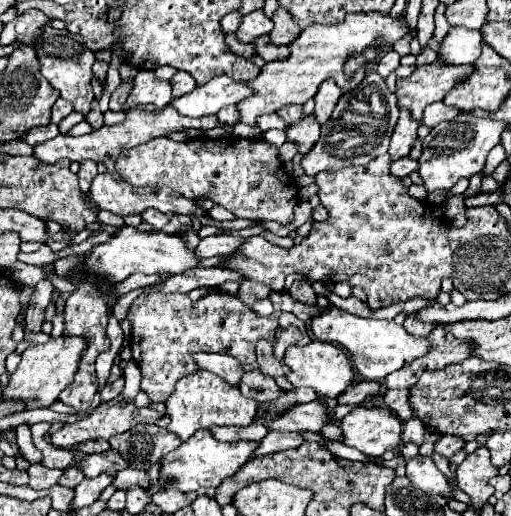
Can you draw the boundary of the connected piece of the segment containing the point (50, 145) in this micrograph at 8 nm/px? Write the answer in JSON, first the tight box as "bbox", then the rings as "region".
{"bbox":[35,105,197,171],"region":[[[167,105],[161,111],[145,111],[145,109],[133,109],[126,111],[126,117],[123,123],[117,123],[113,127],[101,127],[89,135],[81,135],[81,137],[71,137],[71,135],[57,135],[55,139],[41,143],[35,147],[35,157],[39,157],[43,163],[57,163],[59,159],[69,159],[69,161],[77,161],[83,163],[87,159],[95,161],[95,163],[105,163],[109,171],[113,171],[113,165],[119,157],[119,153],[123,149],[147,143],[155,137],[167,137],[173,131],[185,131],[185,129],[197,129],[193,127],[193,119],[181,115],[177,109],[173,109],[171,105]]]}

